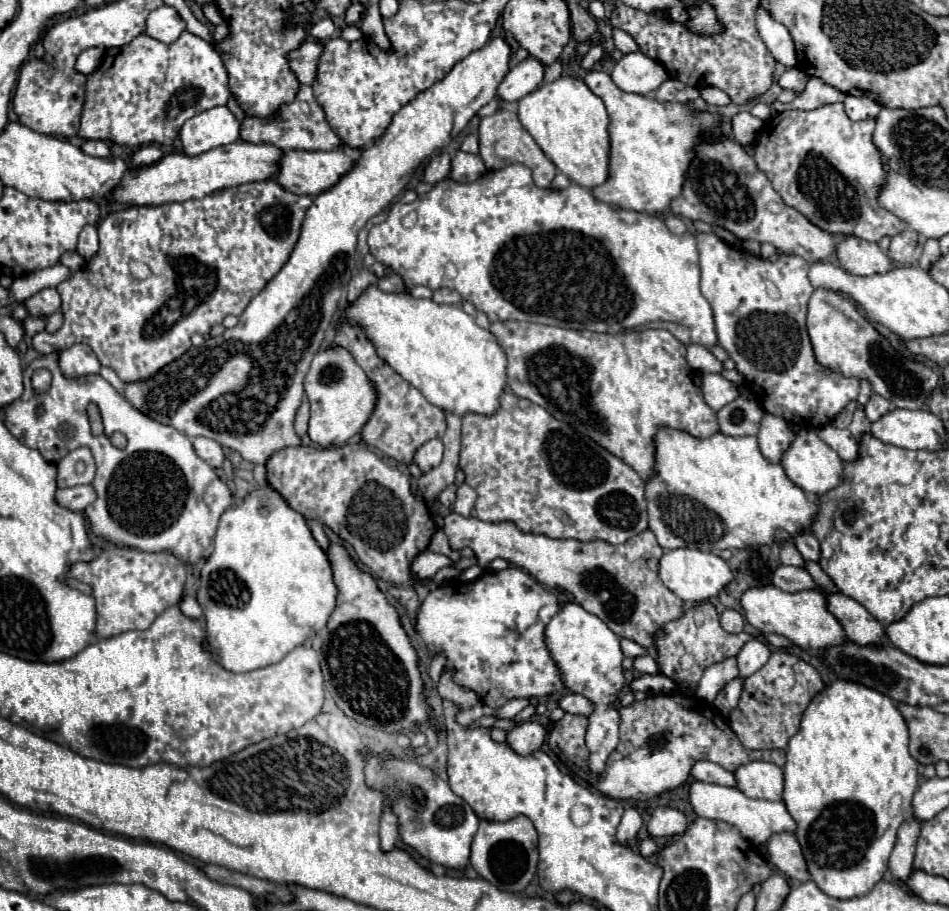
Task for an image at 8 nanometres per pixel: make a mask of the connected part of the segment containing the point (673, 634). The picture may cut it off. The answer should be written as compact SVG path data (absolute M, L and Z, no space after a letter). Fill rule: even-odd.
M702 602L694 608L690 608L682 618L678 620L672 620L668 622L664 628L662 628L662 634L658 636L656 640L656 648L658 648L658 666L660 666L660 672L664 672L670 680L674 682L688 682L690 684L690 690L686 692L688 696L692 696L696 692L696 686L698 686L698 680L702 678L704 670L710 668L712 664L716 662L722 662L726 658L732 658L740 652L740 648L752 640L754 636L742 632L742 634L728 634L722 630L720 626L720 616L716 614L714 606L710 602ZM690 654L694 658L692 666L688 670L682 668L682 658Z

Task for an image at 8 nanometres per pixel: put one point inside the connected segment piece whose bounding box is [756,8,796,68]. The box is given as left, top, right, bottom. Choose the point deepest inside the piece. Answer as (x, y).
(777, 39)

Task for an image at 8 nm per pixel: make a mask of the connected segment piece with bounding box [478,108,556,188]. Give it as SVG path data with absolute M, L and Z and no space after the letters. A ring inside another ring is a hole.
M498 108L492 116L486 116L480 120L478 126L479 155L488 170L504 168L506 164L520 162L528 166L534 174L534 184L548 188L552 178L556 176L556 166L546 158L546 154L540 150L540 146L534 142L534 138L528 134L528 130L520 124L518 114L506 108Z

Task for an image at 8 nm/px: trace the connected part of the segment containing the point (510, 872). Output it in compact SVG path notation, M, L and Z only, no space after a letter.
M516 816L506 822L480 820L478 832L472 842L470 864L484 880L506 892L522 892L536 872L536 862L538 862L538 834L530 818Z

